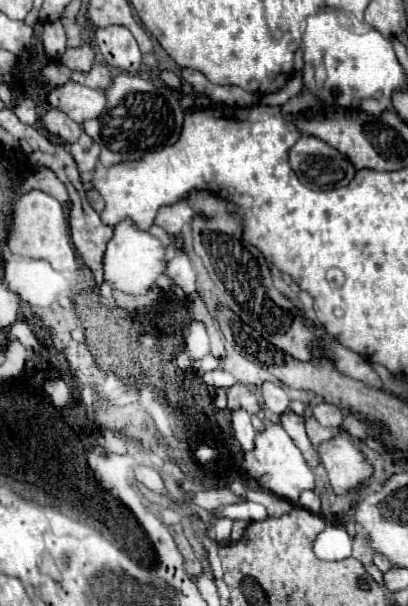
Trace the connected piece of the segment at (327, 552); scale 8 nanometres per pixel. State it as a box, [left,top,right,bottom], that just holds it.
[314,528,352,560]

